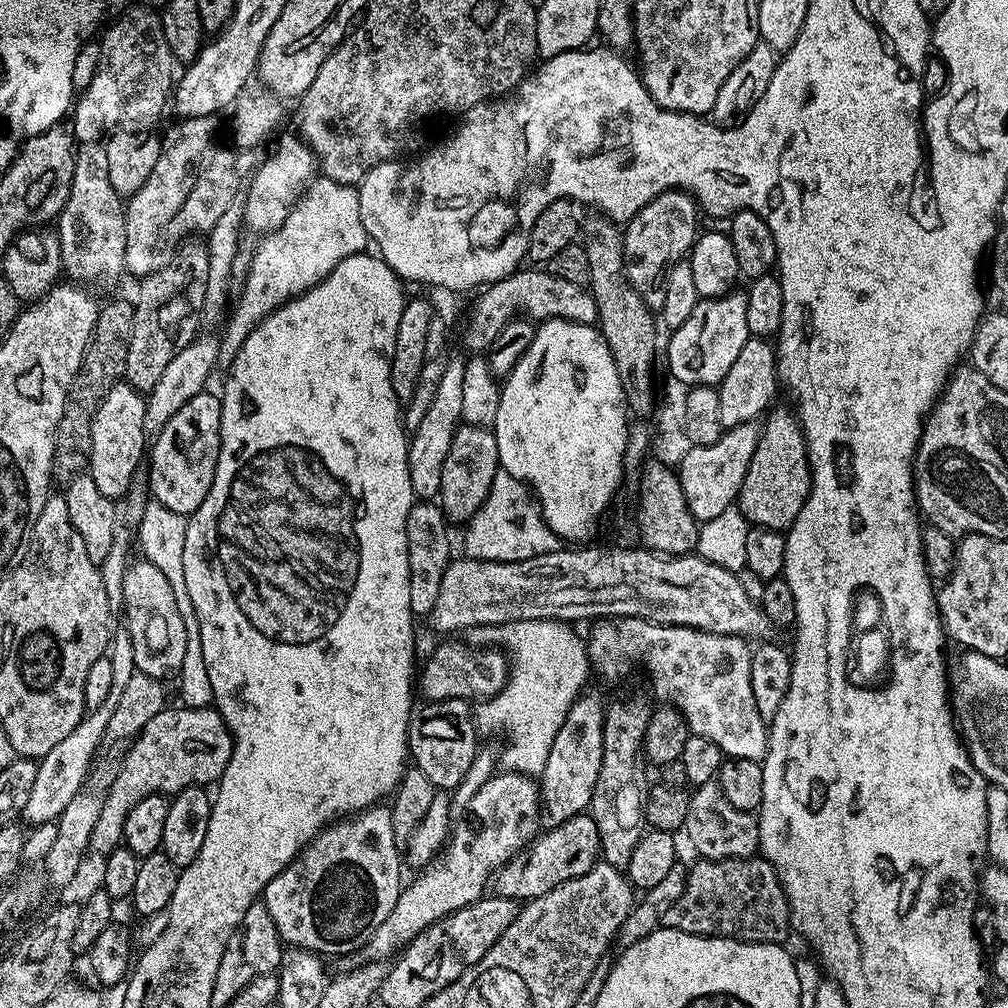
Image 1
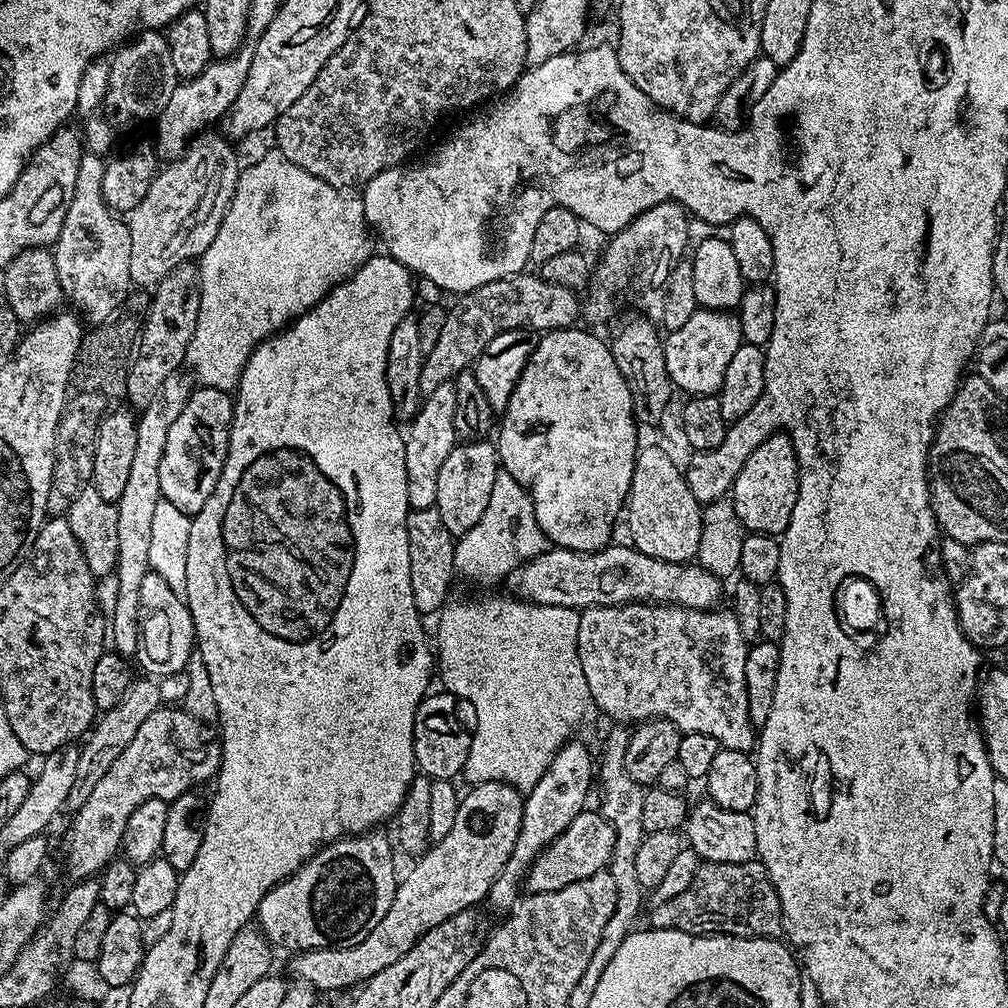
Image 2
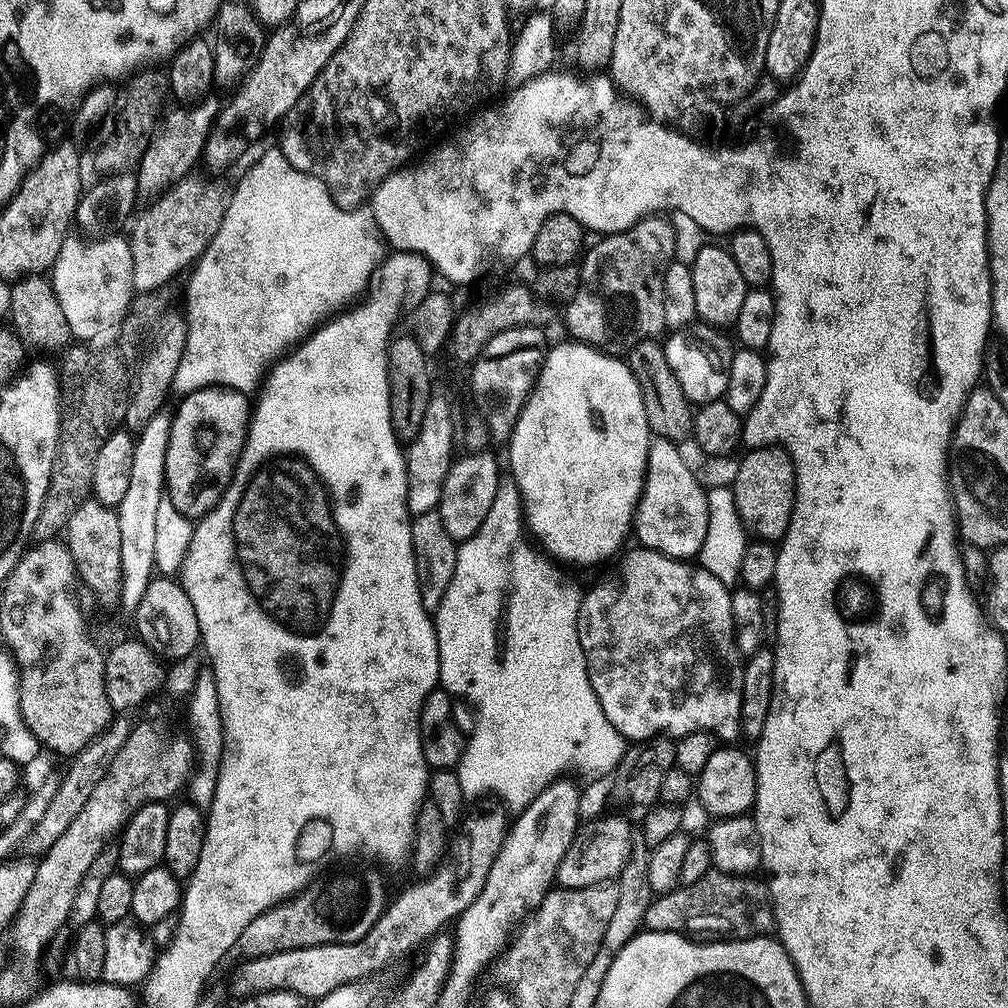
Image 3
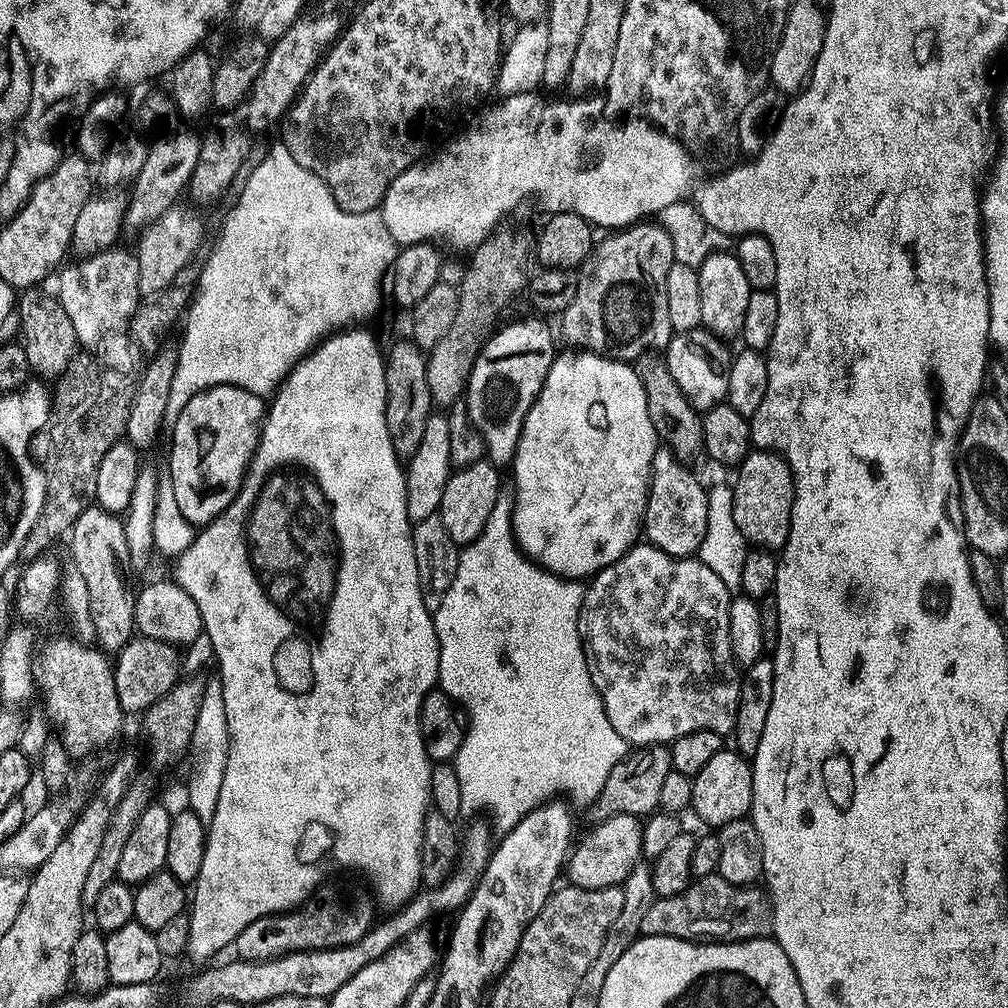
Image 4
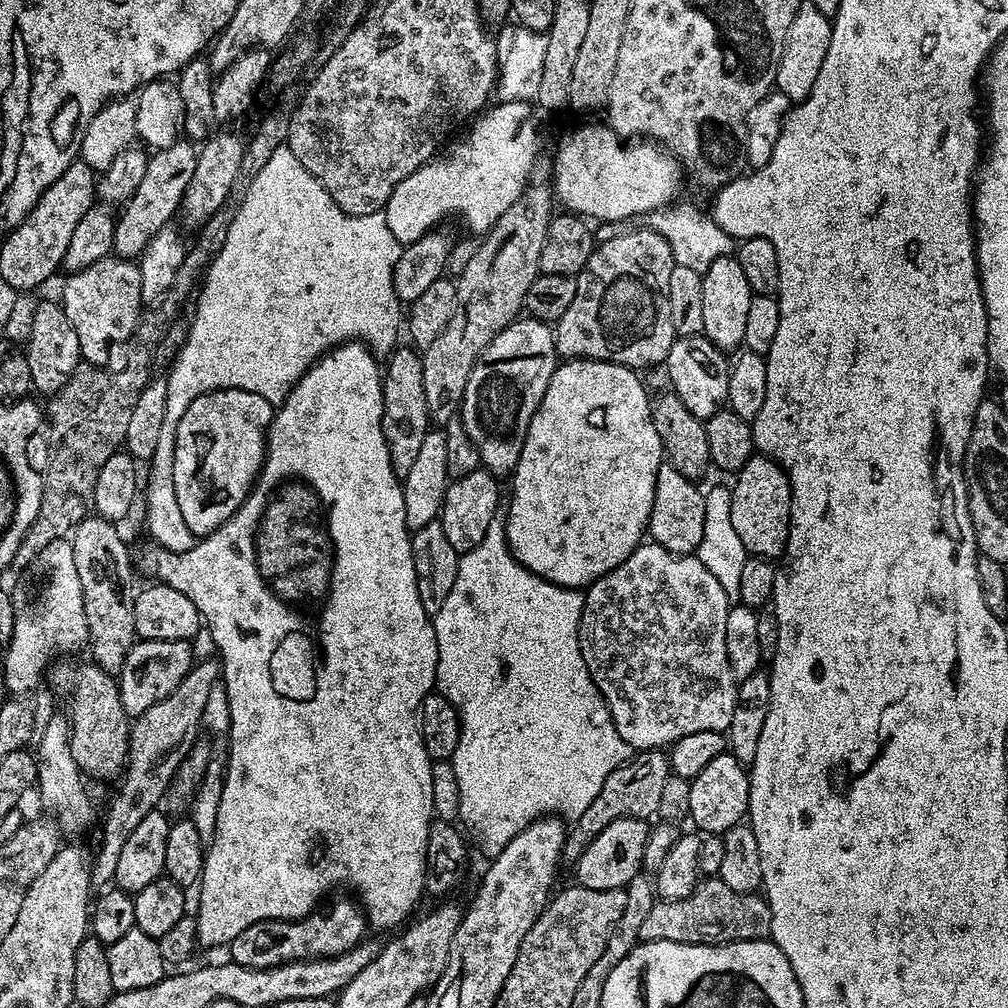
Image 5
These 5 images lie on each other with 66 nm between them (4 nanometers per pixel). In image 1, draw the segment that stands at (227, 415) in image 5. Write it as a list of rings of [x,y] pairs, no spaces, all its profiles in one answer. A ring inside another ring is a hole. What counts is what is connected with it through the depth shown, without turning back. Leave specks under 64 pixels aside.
[[[205,390],[199,392],[194,398],[190,398],[190,402],[186,402],[186,406],[182,406],[182,410],[178,410],[178,414],[174,414],[174,418],[170,418],[170,422],[166,422],[166,426],[162,426],[162,430],[155,433],[153,440],[156,441],[153,444],[151,441],[150,455],[146,460],[146,472],[148,468],[146,487],[151,499],[155,503],[166,506],[166,510],[174,510],[187,517],[196,512],[198,506],[202,506],[214,482],[214,470],[218,466],[222,410],[220,409],[220,396],[216,394],[211,396],[210,392]]]

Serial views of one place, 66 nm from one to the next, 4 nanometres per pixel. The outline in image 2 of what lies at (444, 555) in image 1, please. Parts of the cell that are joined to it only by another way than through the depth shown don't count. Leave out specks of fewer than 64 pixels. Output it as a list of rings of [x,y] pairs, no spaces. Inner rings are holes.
[[[414,508],[406,518],[406,538],[410,546],[410,586],[414,590],[414,606],[421,617],[439,613],[449,603],[448,591],[458,573],[454,554],[456,540],[442,523],[442,514],[435,508]]]

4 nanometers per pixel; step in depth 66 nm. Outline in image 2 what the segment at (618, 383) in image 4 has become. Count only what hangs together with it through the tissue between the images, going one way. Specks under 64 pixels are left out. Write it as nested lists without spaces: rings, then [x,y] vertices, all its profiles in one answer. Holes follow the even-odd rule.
[[[580,326],[558,328],[555,332],[546,332],[540,336],[538,346],[534,350],[534,354],[530,354],[530,358],[514,386],[514,394],[502,414],[501,420],[504,421],[501,424],[499,421],[498,455],[503,471],[509,472],[532,495],[534,514],[538,518],[538,526],[542,526],[546,538],[555,547],[569,548],[575,552],[597,552],[613,543],[612,527],[615,526],[616,519],[619,516],[621,519],[622,509],[625,507],[628,498],[628,491],[632,485],[632,475],[634,474],[634,462],[638,451],[638,443],[636,444],[638,421],[632,411],[632,395],[628,389],[628,383],[622,378],[622,374],[614,362],[611,347],[605,341],[603,344],[594,333],[583,332],[582,328]]]

